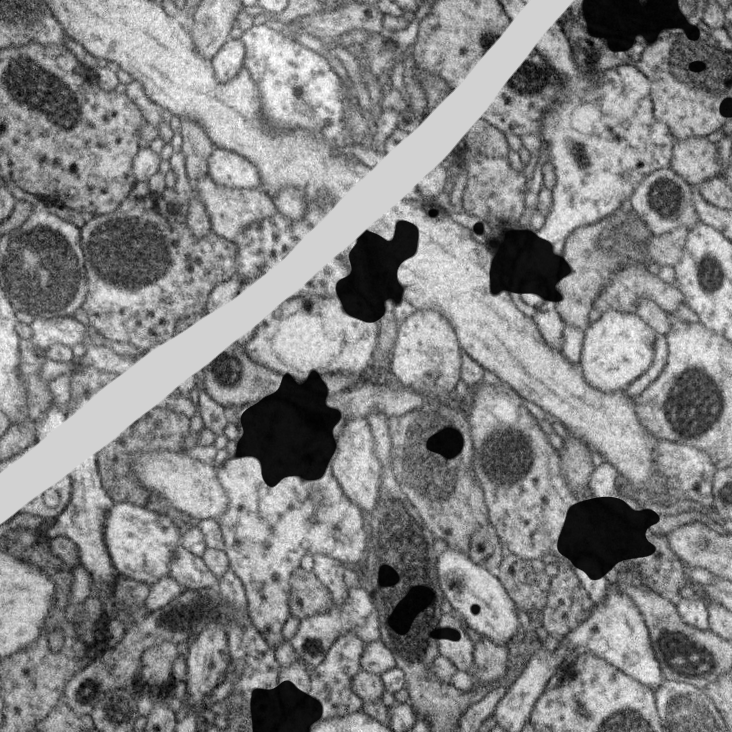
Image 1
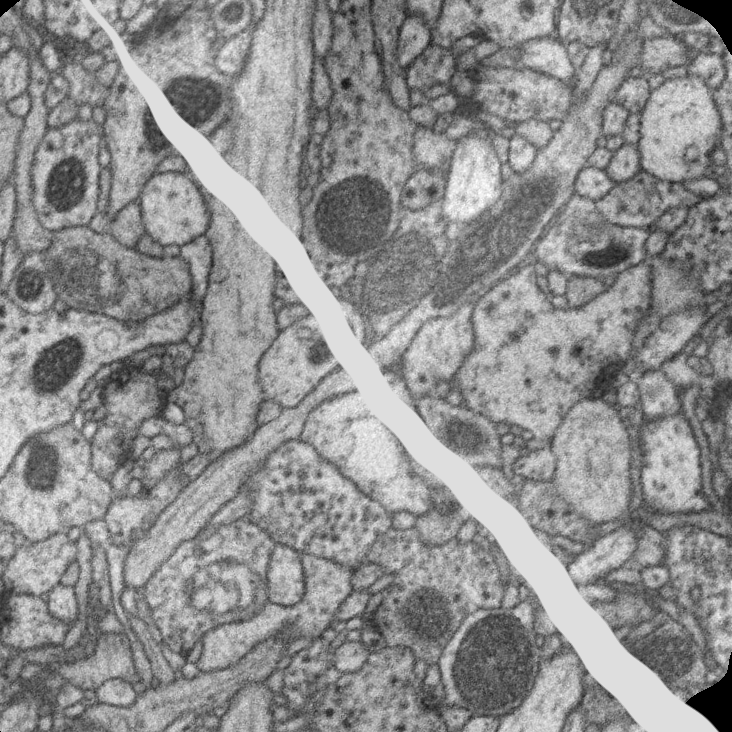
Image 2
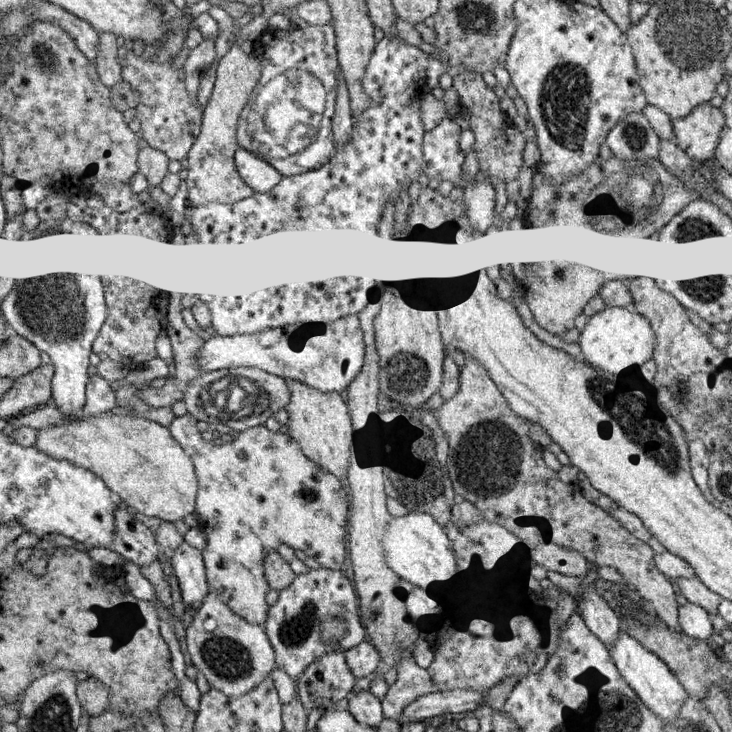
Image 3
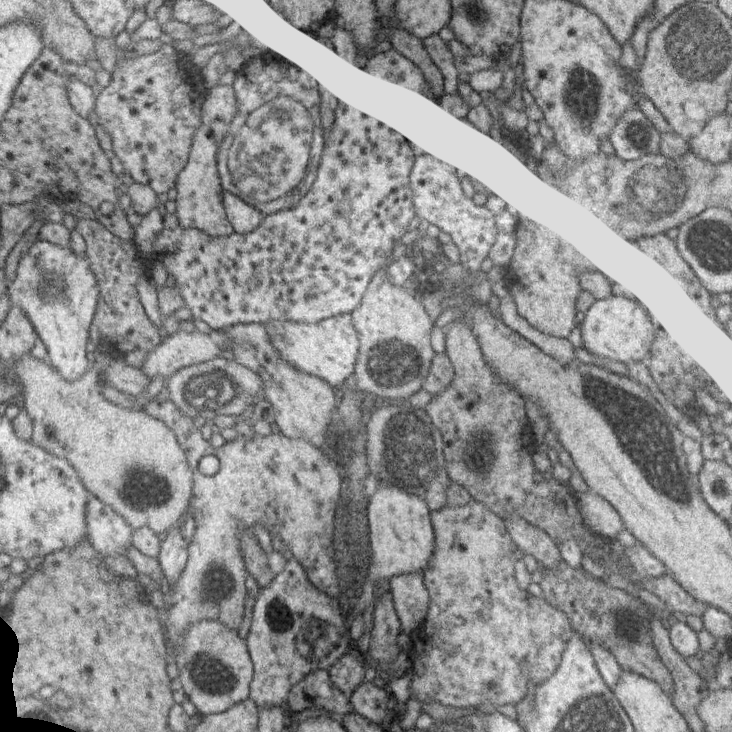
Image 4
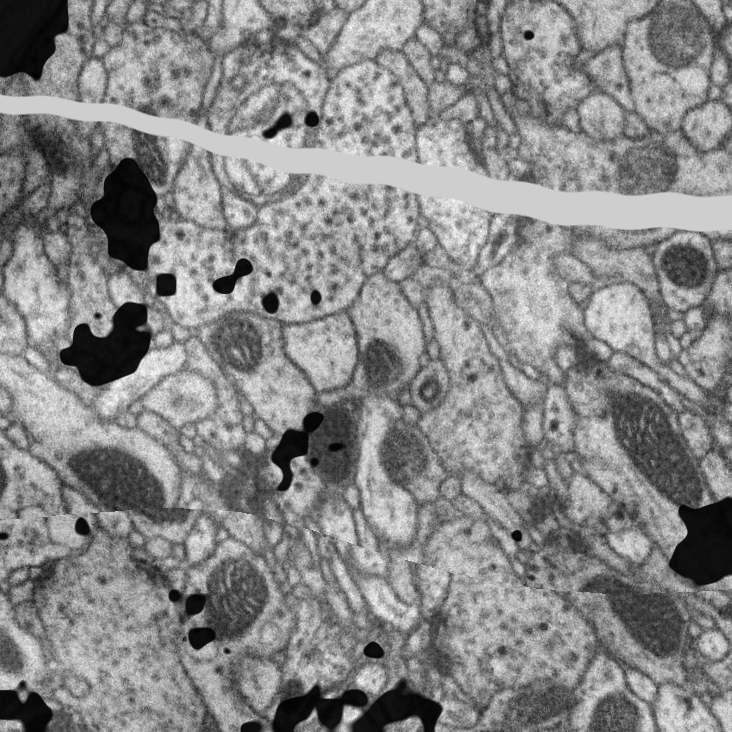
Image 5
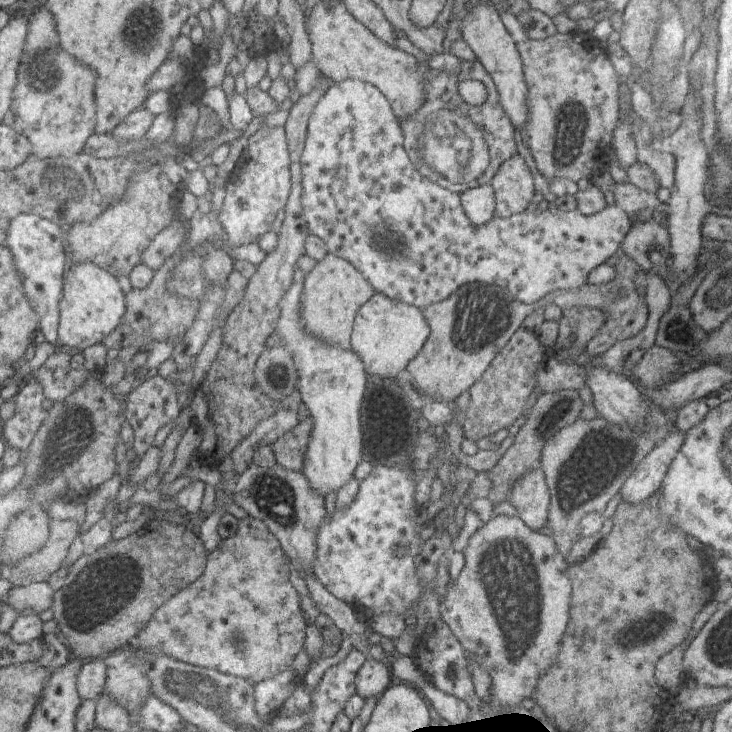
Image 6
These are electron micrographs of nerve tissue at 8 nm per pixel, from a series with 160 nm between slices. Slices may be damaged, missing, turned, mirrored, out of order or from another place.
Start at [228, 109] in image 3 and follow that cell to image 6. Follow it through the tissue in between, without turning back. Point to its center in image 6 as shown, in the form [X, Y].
[512, 183]

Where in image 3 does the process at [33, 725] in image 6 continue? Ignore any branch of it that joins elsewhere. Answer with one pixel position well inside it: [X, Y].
[644, 672]

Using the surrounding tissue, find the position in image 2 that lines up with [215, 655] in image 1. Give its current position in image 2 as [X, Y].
[696, 304]

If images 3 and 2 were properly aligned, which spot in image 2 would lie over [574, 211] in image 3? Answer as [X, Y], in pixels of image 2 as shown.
[118, 302]

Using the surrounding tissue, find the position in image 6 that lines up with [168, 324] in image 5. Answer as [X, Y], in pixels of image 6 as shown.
[547, 308]

